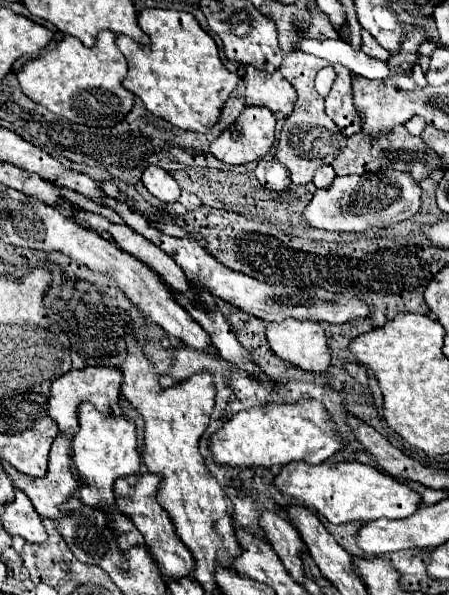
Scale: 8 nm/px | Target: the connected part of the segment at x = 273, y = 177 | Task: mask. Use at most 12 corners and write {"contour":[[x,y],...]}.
{"contour":[[261,159],[255,175],[263,187],[287,191],[289,171],[277,159]]}

